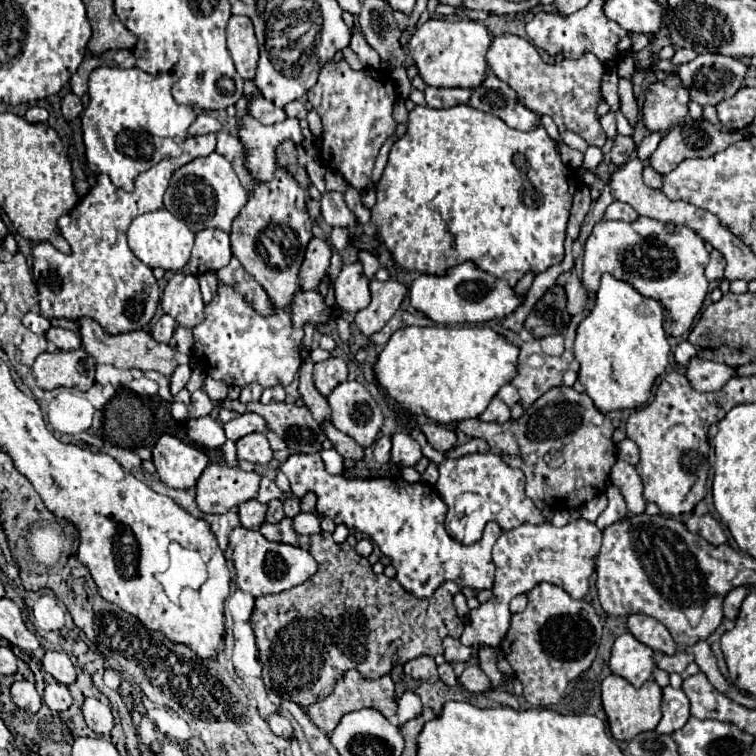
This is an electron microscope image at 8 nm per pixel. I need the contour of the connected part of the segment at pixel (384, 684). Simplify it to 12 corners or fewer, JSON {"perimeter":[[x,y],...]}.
{"perimeter":[[349,670],[331,696],[305,712],[331,734],[341,716],[375,708],[385,718],[397,712],[389,676],[365,680]]}

